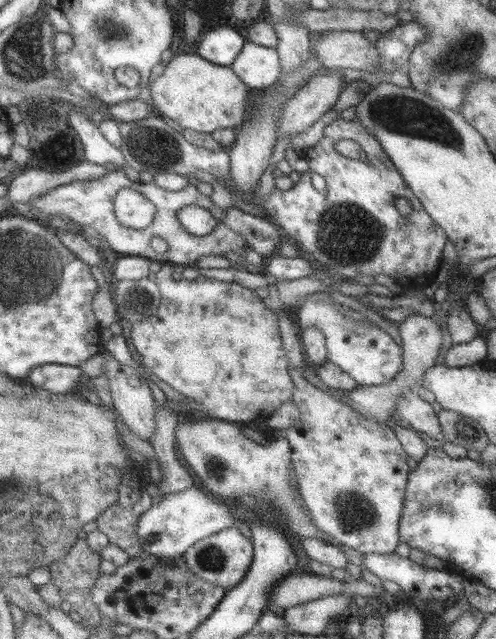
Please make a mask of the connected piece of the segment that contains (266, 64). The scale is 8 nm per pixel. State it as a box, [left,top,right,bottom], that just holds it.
[230,41,281,92]

